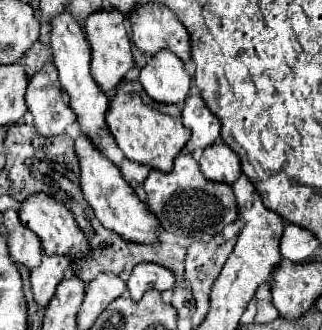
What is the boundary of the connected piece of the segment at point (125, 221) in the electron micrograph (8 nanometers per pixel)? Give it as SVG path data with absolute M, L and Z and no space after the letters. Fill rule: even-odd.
M79 137L75 141L75 151L81 161L81 189L85 195L85 201L93 207L95 217L101 221L103 227L119 233L121 237L137 243L157 243L157 219L145 205L139 201L135 191L129 187L129 183L121 177L119 169L97 149L93 149L85 137Z

